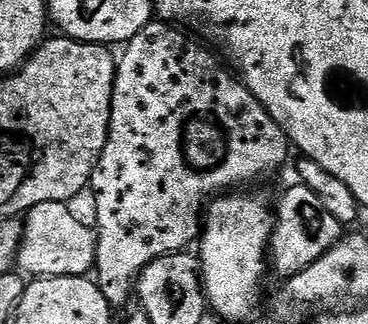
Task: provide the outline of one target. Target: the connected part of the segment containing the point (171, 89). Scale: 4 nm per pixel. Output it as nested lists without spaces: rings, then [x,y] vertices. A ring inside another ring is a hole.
[[[154,19],[149,22],[147,27],[143,27],[143,31],[139,31],[139,35],[135,35],[130,39],[129,42],[124,46],[123,52],[125,54],[120,54],[118,63],[117,63],[117,78],[113,84],[113,102],[111,103],[111,123],[109,124],[109,138],[107,143],[103,147],[103,155],[99,159],[97,164],[97,170],[93,172],[93,179],[91,182],[92,192],[97,192],[97,225],[95,224],[95,232],[97,234],[97,264],[95,266],[95,280],[99,291],[103,291],[103,295],[108,299],[110,306],[117,307],[117,305],[125,305],[135,293],[135,282],[138,277],[141,276],[142,270],[149,266],[152,261],[159,259],[160,257],[168,257],[171,253],[180,253],[182,251],[188,250],[190,248],[189,244],[196,242],[201,236],[201,230],[203,228],[203,214],[206,212],[207,206],[214,199],[222,196],[225,192],[234,190],[231,189],[234,185],[239,185],[247,181],[251,181],[263,173],[271,170],[277,170],[287,159],[288,153],[291,153],[291,142],[289,137],[283,131],[281,127],[275,122],[275,119],[272,119],[270,113],[263,107],[261,103],[253,95],[251,91],[246,88],[243,81],[240,78],[237,78],[228,68],[227,70],[223,69],[222,65],[200,45],[202,42],[200,40],[194,39],[188,32],[182,31],[176,24],[166,23],[160,19]]]

